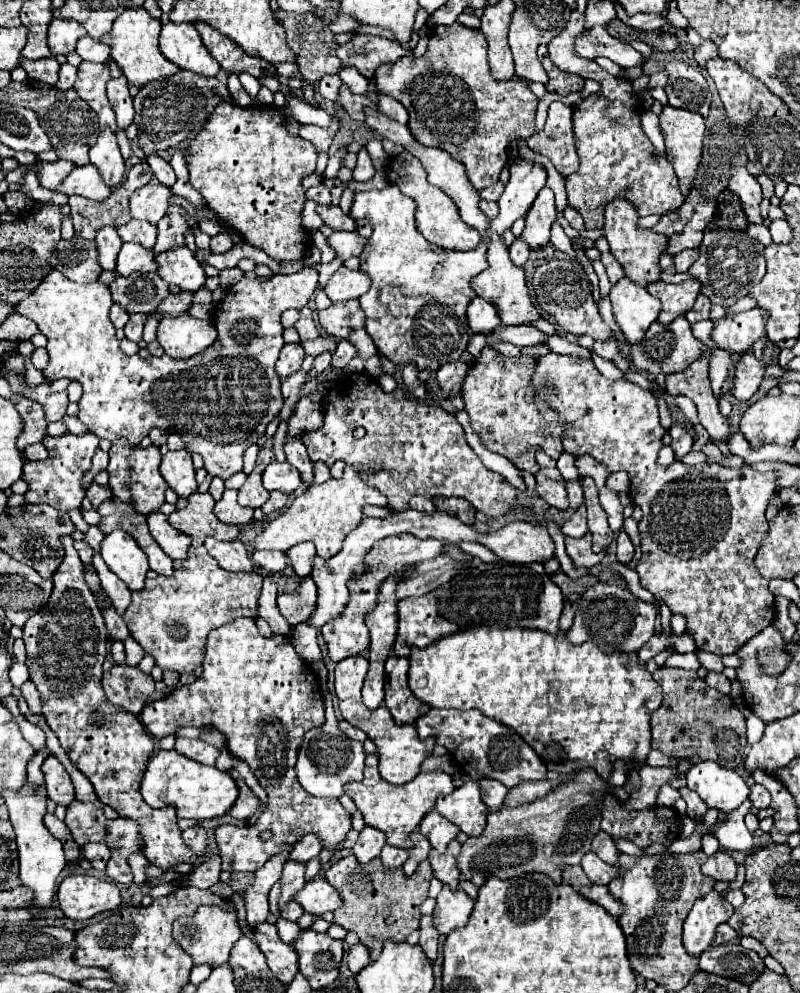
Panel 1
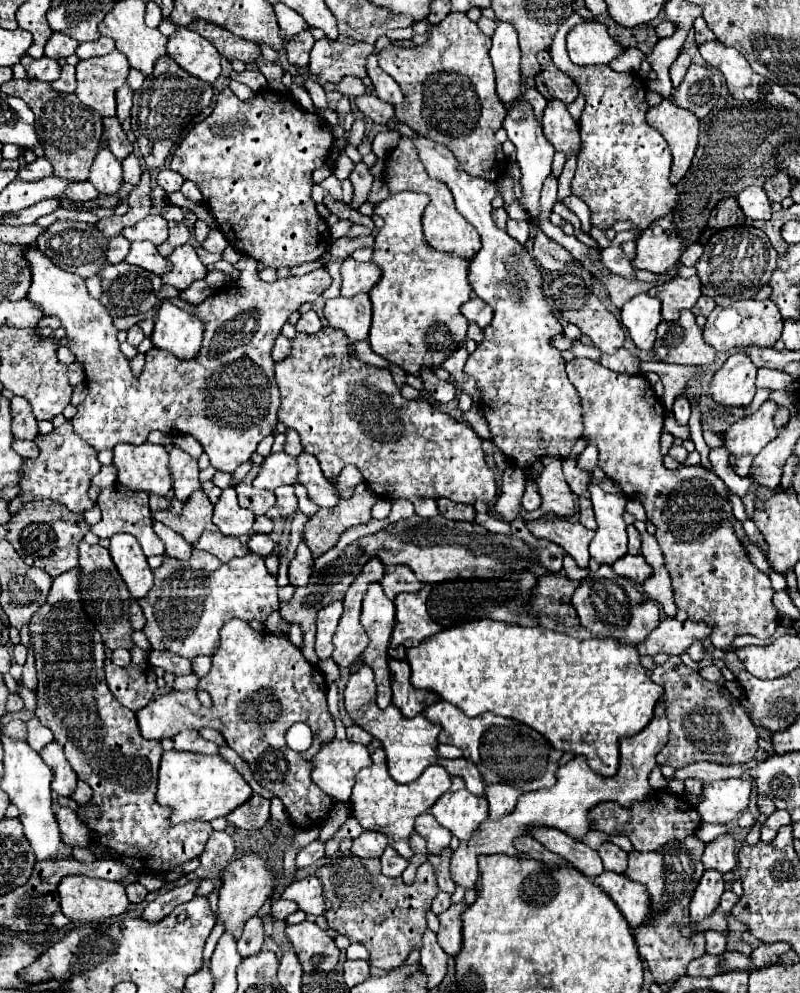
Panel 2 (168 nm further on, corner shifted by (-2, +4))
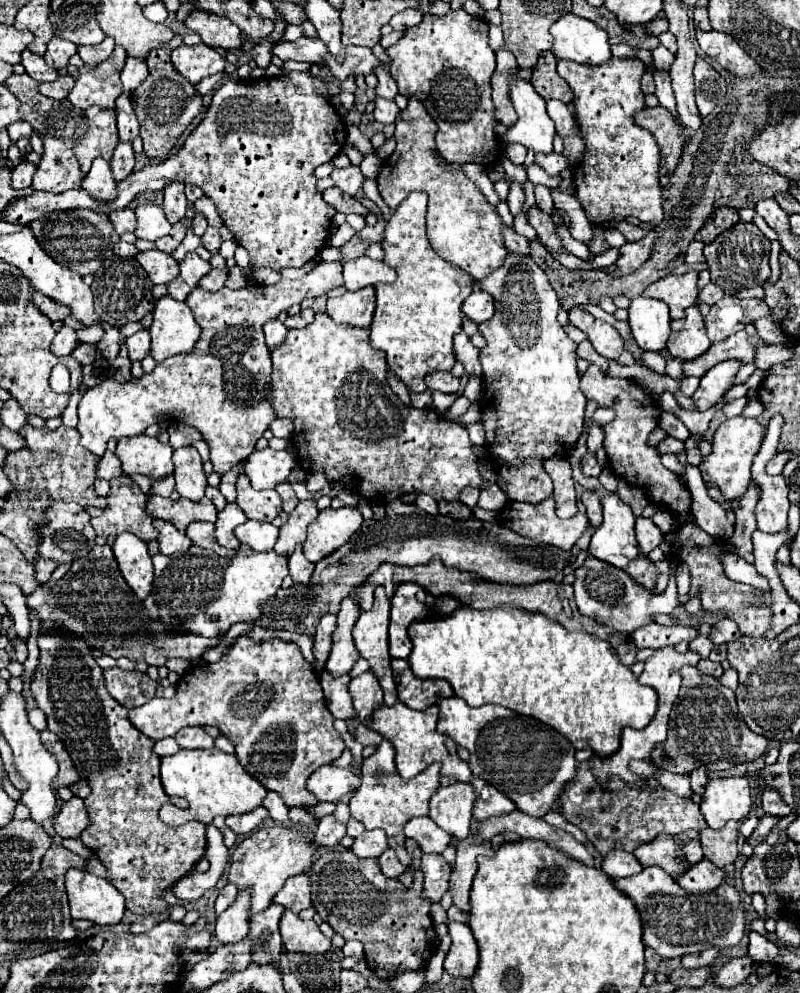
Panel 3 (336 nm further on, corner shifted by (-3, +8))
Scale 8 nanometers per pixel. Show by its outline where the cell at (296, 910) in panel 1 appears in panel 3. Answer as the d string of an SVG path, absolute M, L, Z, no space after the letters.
M270 904L266 910L250 918L250 932L248 932L248 938L254 942L254 954L256 954L252 962L274 966L278 972L282 972L280 954L284 952L278 930L278 922L282 914L284 914L282 906Z

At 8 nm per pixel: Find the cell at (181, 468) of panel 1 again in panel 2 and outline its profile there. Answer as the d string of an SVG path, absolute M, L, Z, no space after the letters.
M173 446L169 452L169 468L171 468L171 478L173 478L175 498L181 502L187 502L191 492L201 488L197 460L191 458L187 452L183 452L181 448Z

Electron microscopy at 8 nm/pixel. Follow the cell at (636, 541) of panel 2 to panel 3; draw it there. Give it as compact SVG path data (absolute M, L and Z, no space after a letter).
M638 518L636 520L636 538L640 544L640 550L644 554L652 552L656 546L660 546L664 534L660 532L660 528L650 520L650 518Z

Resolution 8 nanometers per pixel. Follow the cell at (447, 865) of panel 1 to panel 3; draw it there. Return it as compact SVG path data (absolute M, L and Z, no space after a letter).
M424 854L422 856L422 872L424 872L424 898L428 902L440 902L440 898L448 890L450 866L444 862L440 854Z

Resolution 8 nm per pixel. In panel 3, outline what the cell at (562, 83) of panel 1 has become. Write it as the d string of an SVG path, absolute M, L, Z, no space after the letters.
M548 50L540 54L538 64L532 68L532 86L544 100L560 100L564 104L572 102L570 86L556 72L556 56Z

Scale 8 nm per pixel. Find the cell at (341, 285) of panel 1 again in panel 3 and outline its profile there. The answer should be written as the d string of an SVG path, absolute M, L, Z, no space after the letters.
M366 256L344 262L344 286L350 292L364 286L374 286L378 282L394 282L394 280L396 272L384 262L370 260Z

